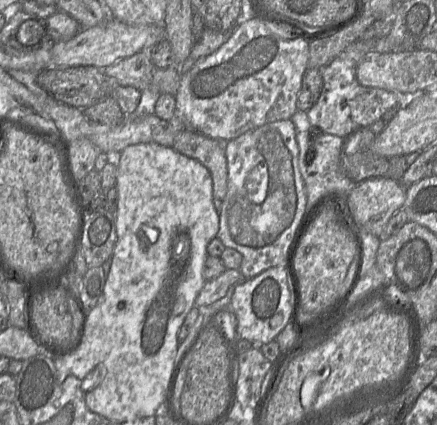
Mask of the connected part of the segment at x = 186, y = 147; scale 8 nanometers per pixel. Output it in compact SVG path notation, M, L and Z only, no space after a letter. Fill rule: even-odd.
M181 130L172 148L189 158L199 161L211 174L213 203L218 214L227 193L228 171L224 142L195 131Z

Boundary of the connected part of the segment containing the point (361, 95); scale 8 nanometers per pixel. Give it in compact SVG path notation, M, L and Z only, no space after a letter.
M361 86L356 97L349 102L350 118L358 127L369 127L400 103L401 96L398 94Z

